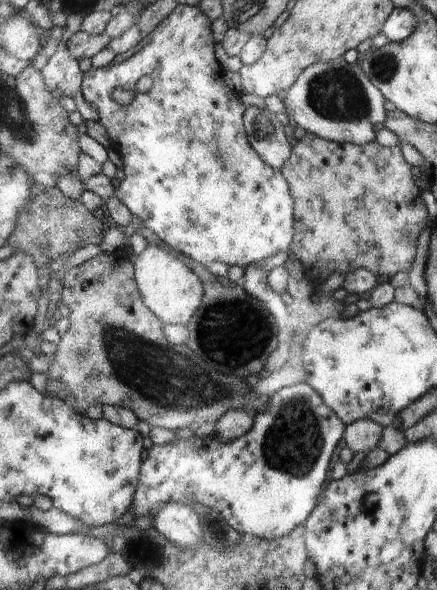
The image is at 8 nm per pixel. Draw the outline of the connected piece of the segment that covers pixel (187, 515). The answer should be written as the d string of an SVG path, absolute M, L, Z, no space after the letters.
M170 500L162 504L155 517L155 526L180 546L196 548L204 541L199 517L188 503Z

